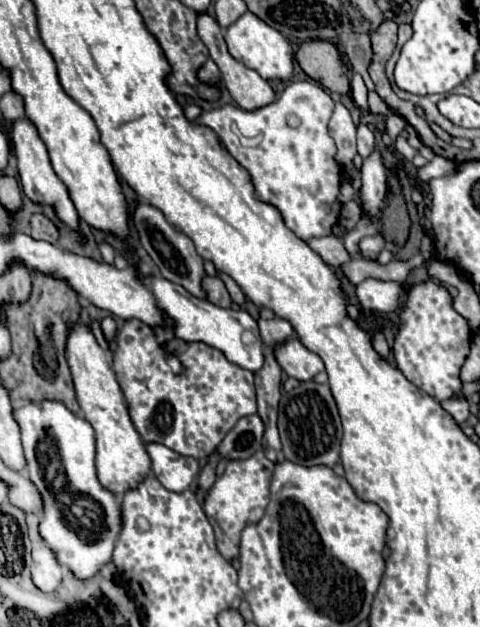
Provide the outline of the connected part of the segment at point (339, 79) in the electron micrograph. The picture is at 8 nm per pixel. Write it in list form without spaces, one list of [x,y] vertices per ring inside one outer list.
[[[307,40],[295,52],[301,70],[317,80],[323,88],[335,94],[347,94],[351,90],[347,80],[347,68],[341,62],[341,54],[335,44],[325,40]]]

